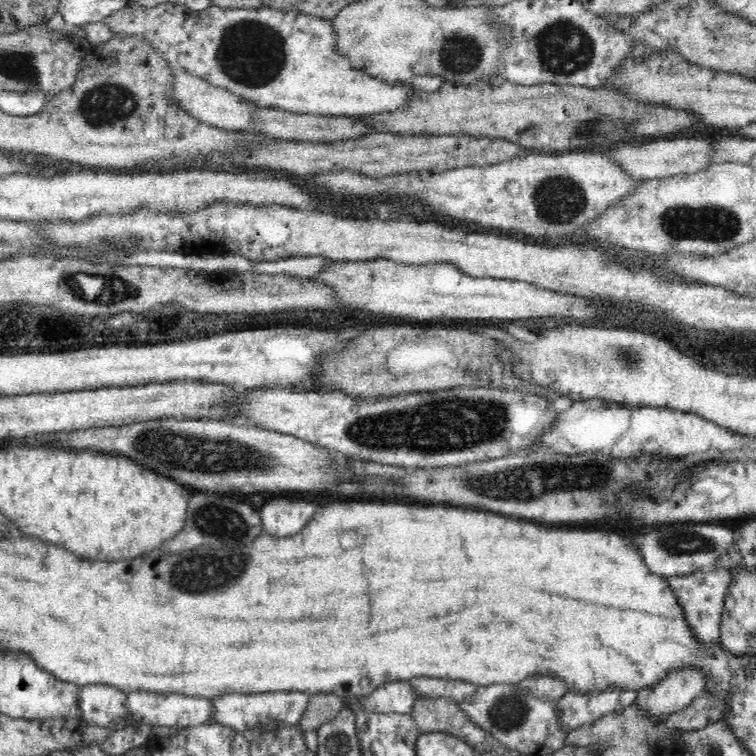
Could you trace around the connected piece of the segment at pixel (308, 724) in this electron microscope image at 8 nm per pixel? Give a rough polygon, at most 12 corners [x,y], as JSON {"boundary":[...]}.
{"boundary":[[333,692],[309,694],[293,726],[316,731],[334,718],[344,699]]}

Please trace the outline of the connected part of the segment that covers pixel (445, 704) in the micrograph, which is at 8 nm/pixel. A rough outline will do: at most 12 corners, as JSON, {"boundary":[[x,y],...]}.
{"boundary":[[446,695],[418,696],[410,715],[421,733],[462,736],[471,720]]}

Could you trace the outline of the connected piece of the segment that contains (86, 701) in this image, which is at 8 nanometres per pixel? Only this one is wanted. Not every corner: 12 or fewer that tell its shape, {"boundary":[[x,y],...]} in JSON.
{"boundary":[[108,684],[78,692],[81,728],[128,728],[126,693]]}

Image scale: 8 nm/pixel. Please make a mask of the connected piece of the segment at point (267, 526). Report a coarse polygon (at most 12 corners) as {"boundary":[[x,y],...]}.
{"boundary":[[270,500],[261,525],[274,536],[292,536],[318,506],[306,500]]}

